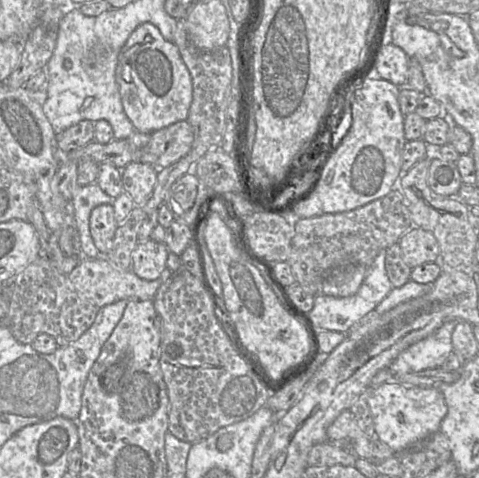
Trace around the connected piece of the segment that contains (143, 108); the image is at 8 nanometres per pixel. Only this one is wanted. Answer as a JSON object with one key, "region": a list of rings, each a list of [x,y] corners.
{"region":[[[151,22],[139,25],[127,39],[119,53],[115,77],[123,109],[137,132],[152,133],[187,119],[193,99],[191,74],[181,58],[178,47],[173,41],[166,40]]]}

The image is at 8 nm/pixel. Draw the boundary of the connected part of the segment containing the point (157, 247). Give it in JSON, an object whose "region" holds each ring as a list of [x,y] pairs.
{"region":[[[149,239],[138,243],[131,257],[131,270],[140,278],[153,281],[166,274],[170,251],[164,242]]]}

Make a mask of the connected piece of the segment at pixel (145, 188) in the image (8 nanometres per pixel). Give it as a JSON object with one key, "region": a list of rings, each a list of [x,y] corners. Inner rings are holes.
{"region":[[[131,162],[122,169],[122,182],[135,205],[144,204],[157,182],[158,168],[153,165]]]}

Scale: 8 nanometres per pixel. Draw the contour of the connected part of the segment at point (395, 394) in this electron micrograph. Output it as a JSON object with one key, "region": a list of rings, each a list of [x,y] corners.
{"region":[[[387,381],[371,389],[368,405],[378,438],[399,454],[440,430],[447,414],[443,394],[434,387],[408,386]]]}

